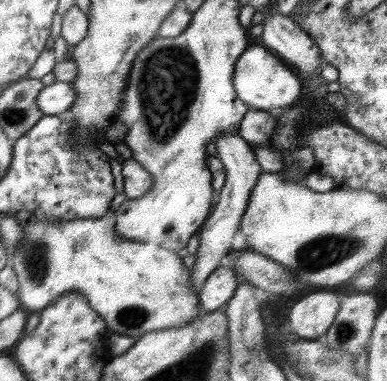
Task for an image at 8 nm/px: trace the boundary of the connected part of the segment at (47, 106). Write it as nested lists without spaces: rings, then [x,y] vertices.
[[[55,81],[44,86],[37,97],[37,106],[44,116],[60,116],[67,114],[71,105],[75,103],[75,86],[71,82]]]

